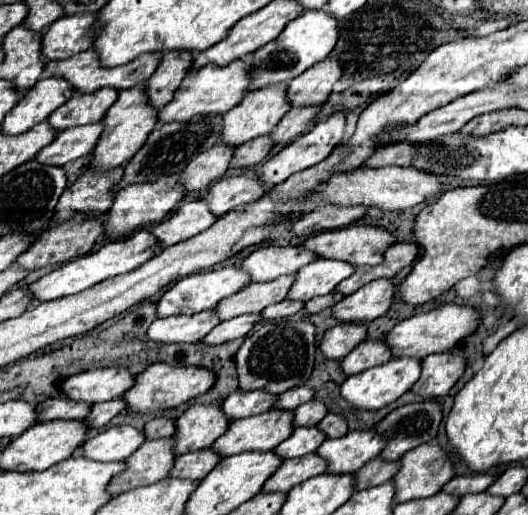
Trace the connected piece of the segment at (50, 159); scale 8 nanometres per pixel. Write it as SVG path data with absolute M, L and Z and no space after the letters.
M101 123L59 131L55 139L37 153L37 161L43 165L61 167L69 161L89 155L89 151L93 151L93 143L97 143L97 135L101 135Z

